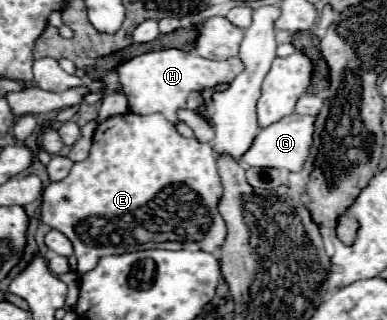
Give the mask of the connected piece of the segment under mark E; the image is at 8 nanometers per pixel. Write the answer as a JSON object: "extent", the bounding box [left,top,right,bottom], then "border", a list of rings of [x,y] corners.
{"extent":[41,113,225,271],"border":[[[123,113],[123,115],[115,115],[107,121],[101,121],[95,129],[93,135],[93,145],[89,151],[89,157],[85,161],[73,163],[71,173],[57,183],[51,183],[43,189],[41,193],[41,221],[45,225],[49,225],[51,229],[61,231],[73,245],[73,255],[77,257],[77,271],[91,271],[97,265],[97,259],[101,259],[101,255],[121,255],[121,253],[131,253],[131,251],[143,251],[143,249],[189,249],[189,251],[207,251],[207,253],[215,253],[221,243],[225,241],[225,221],[221,219],[219,211],[217,211],[217,195],[221,195],[221,185],[217,179],[217,165],[213,159],[215,151],[209,143],[203,143],[195,137],[183,137],[177,133],[175,123],[167,121],[161,113],[151,113],[151,115],[137,115],[137,113]]]}

